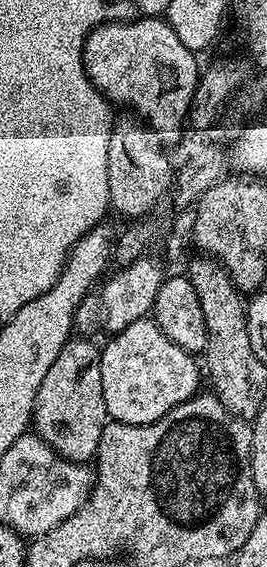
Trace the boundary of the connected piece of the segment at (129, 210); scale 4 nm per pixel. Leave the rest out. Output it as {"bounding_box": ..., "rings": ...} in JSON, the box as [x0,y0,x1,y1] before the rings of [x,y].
{"bounding_box":[106,115,174,219],"rings":[[[135,115],[117,116],[112,122],[110,135],[110,156],[106,159],[106,184],[110,186],[108,204],[117,209],[125,219],[145,217],[157,204],[165,200],[164,193],[171,194],[174,189],[174,165],[168,162],[164,154],[161,134],[153,132],[152,128]]]}

